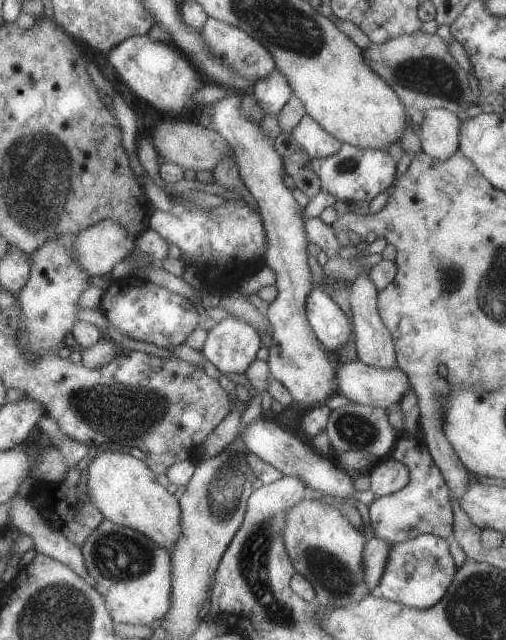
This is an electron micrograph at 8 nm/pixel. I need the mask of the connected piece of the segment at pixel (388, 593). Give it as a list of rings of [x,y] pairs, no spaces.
[[[430,533],[393,544],[378,585],[381,597],[411,609],[426,610],[435,606],[449,591],[458,570],[450,554],[449,544],[450,540]]]

